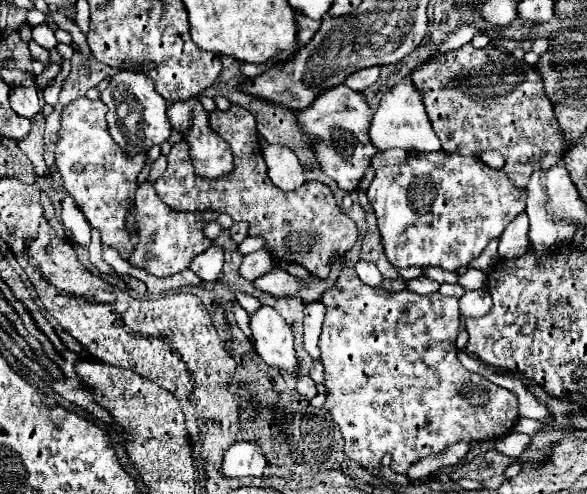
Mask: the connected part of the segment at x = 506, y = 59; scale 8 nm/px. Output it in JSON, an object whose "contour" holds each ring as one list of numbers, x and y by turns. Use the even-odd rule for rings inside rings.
{"contour":[[470,43,462,45,460,49,454,49,454,51,448,51,448,53,442,53,442,55,436,55,434,59,422,63,418,69,412,71,412,81,416,83,416,89,420,89,420,95,422,95,422,101,424,101,424,107,426,107,426,113,428,113,428,119,432,123,432,129,434,133,438,135,440,143,442,143,442,149,444,151,454,151,454,153,460,153,460,155,480,155,484,151,500,151,506,159,504,163,504,171,508,175,508,179,512,181,512,185,524,189,530,175,538,169,550,169,552,165,556,165,564,153,566,153,566,139,564,139,564,133,556,121,556,113,552,109,552,103,548,101,548,95,544,93,544,81,540,81,540,73,536,67,532,65,526,65,526,61,518,61,514,59,510,53,498,49,498,47,484,47,484,49,474,49]]}

